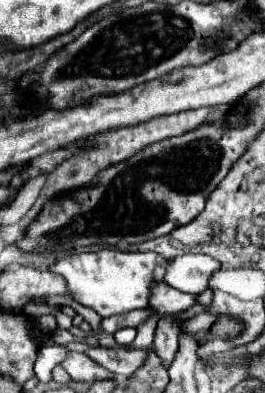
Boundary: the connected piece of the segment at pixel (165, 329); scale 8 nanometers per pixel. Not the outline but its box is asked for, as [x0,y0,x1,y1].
[153,315,181,367]

